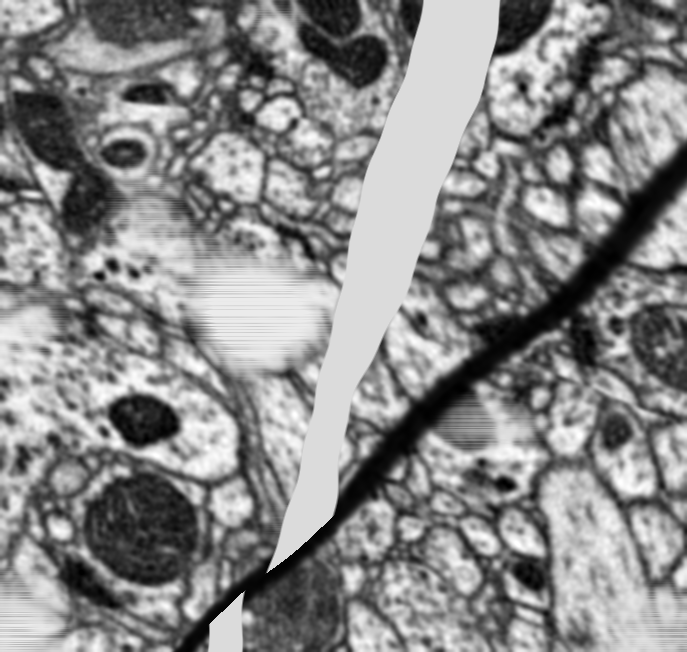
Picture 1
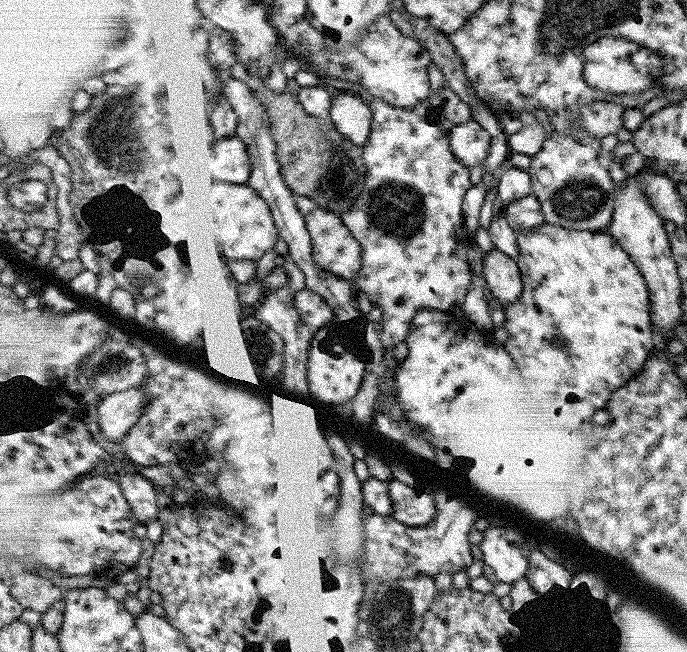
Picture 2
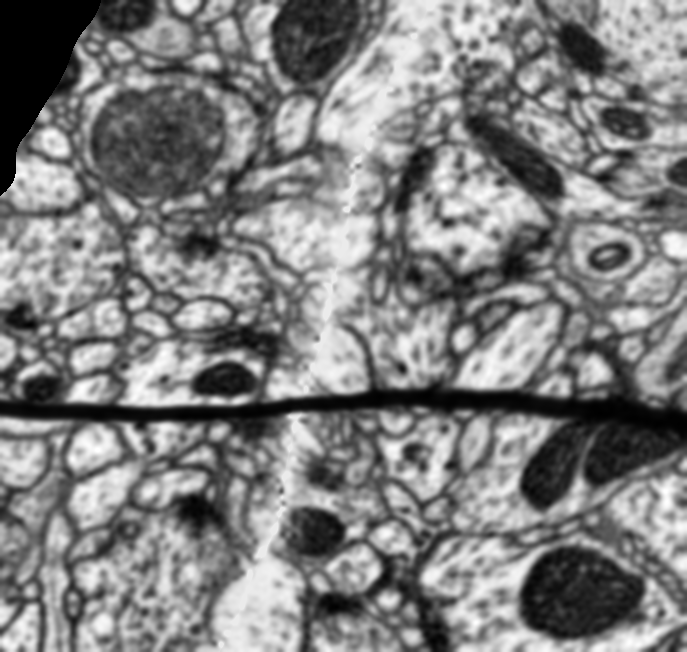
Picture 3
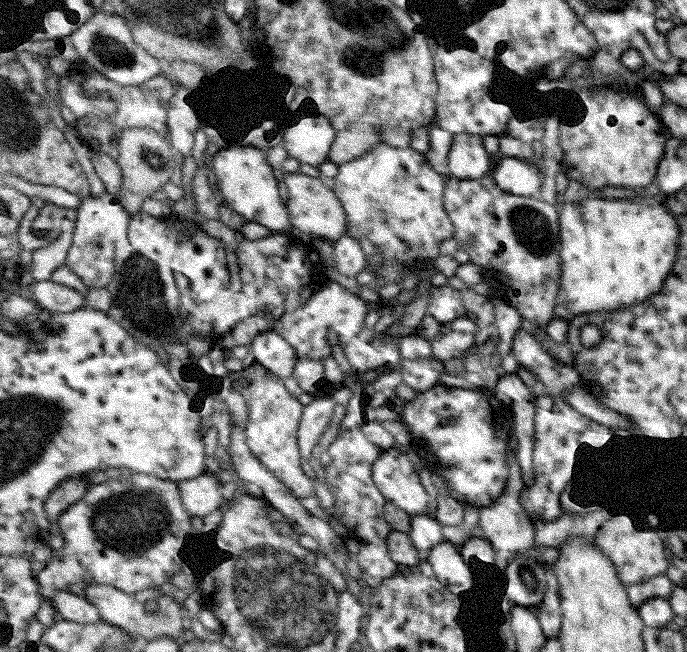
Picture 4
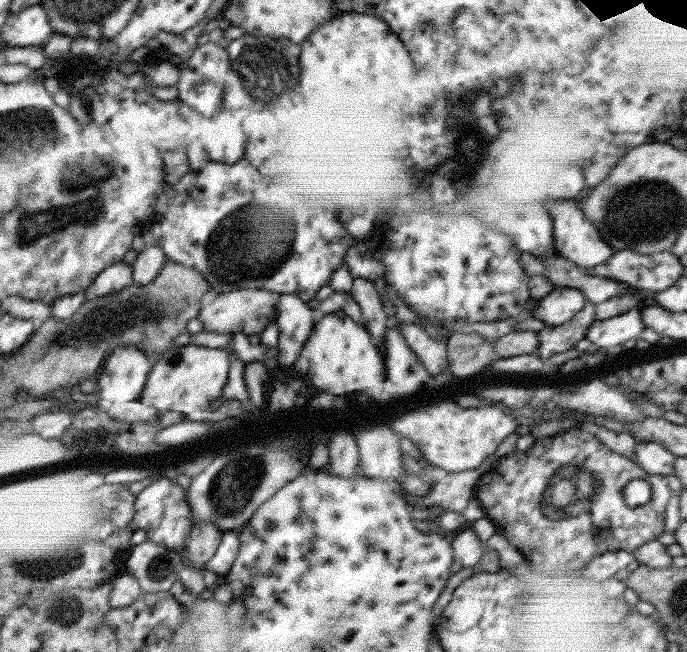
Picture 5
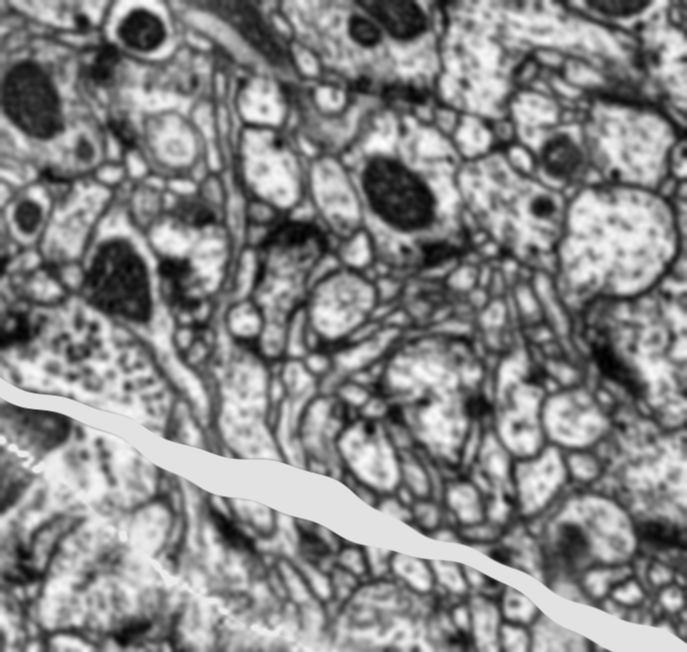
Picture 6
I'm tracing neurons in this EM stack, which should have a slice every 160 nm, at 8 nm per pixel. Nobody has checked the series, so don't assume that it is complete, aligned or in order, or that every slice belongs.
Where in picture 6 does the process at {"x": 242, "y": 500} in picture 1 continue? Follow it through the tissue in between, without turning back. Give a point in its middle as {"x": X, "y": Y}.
{"x": 154, "y": 524}

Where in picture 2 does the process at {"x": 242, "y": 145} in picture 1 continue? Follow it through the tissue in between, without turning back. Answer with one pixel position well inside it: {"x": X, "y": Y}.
{"x": 230, "y": 221}

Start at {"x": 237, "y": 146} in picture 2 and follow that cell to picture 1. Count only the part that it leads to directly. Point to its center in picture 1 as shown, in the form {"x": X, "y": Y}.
{"x": 279, "y": 115}

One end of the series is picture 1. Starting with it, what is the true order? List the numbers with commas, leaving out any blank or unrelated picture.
1, 3, 4, 6, 5, 2

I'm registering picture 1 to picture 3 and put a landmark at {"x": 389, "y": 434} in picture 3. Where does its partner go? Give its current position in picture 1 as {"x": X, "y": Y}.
{"x": 431, "y": 241}

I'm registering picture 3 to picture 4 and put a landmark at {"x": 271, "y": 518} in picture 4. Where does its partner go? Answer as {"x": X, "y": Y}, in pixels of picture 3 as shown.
{"x": 231, "y": 181}

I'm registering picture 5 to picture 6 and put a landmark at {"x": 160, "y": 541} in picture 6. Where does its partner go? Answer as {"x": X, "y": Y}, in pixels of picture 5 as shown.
{"x": 483, "y": 535}

